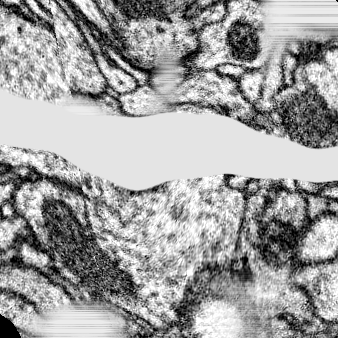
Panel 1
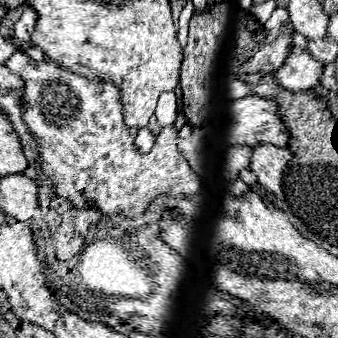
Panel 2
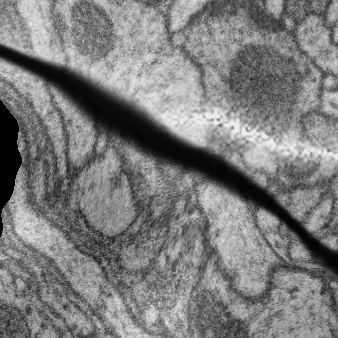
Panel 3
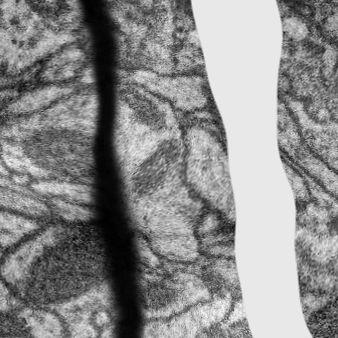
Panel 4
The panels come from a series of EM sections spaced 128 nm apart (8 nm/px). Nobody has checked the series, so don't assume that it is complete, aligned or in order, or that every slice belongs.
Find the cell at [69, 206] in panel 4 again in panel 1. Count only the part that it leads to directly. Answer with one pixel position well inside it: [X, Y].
[243, 39]

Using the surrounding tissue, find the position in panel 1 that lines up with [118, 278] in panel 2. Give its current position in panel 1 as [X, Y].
[236, 324]

